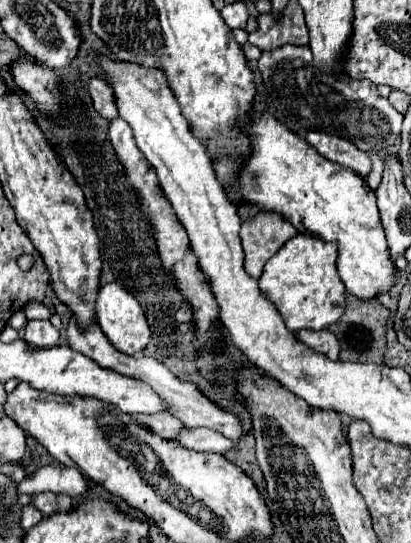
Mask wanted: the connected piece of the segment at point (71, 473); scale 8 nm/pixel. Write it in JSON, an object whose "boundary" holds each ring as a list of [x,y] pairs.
{"boundary":[[[42,466],[34,476],[24,478],[22,484],[18,484],[18,492],[24,494],[36,494],[36,492],[66,492],[72,498],[86,494],[88,480],[84,474],[72,468],[60,468],[60,466]]]}

